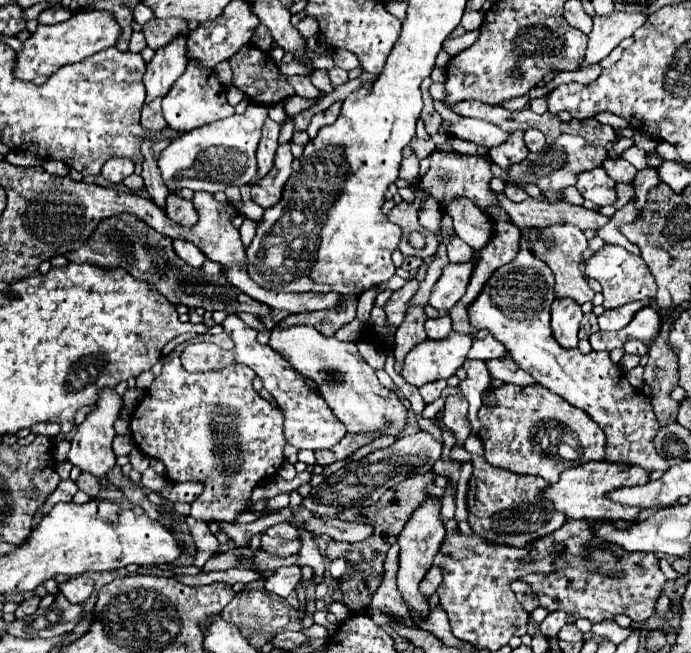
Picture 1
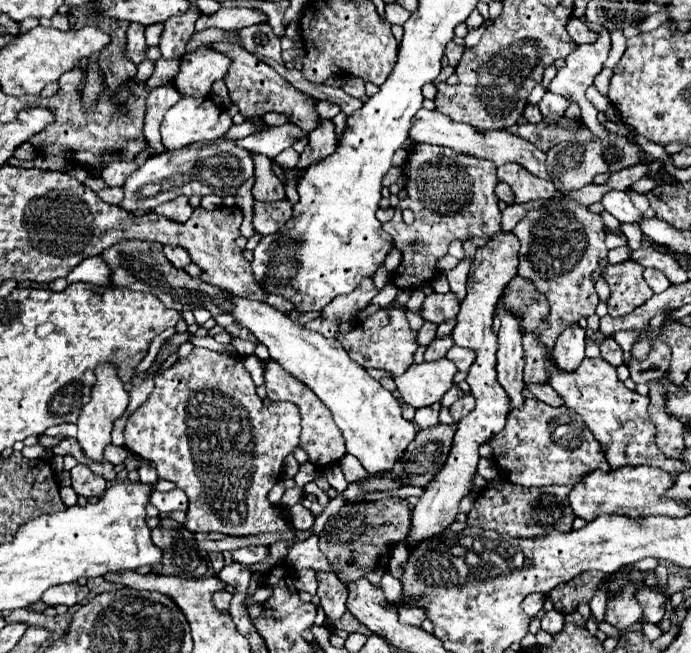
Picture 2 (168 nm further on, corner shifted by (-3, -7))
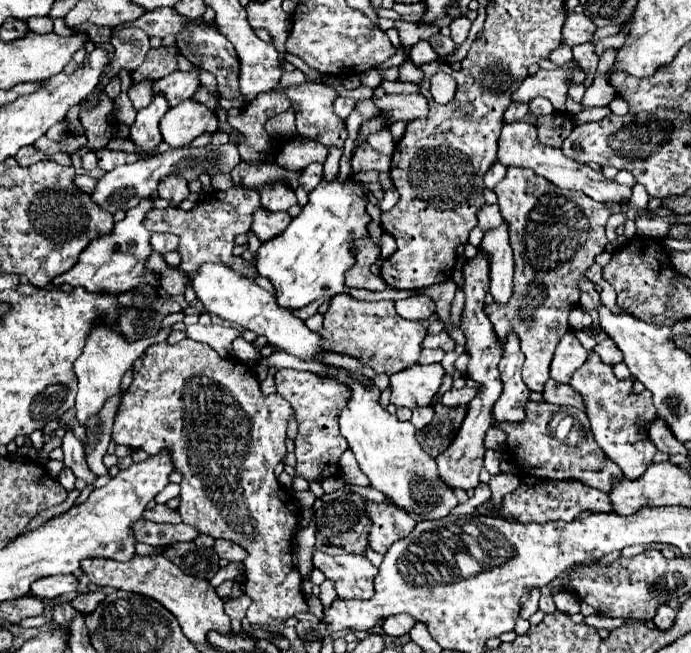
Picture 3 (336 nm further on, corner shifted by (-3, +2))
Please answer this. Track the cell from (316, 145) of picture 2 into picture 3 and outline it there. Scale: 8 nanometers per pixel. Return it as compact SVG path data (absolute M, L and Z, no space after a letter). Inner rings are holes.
M312 163L312 165L308 165L302 171L302 175L298 179L300 181L300 187L296 189L296 197L298 197L298 205L300 207L304 207L308 203L308 193L320 183L320 179L322 179L322 165Z

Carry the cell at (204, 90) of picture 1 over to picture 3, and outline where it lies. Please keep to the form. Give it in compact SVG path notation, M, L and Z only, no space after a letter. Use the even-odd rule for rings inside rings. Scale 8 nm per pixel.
M186 99L180 105L166 111L160 121L162 139L178 149L188 145L192 139L218 131L218 117L208 107L196 103L194 99Z

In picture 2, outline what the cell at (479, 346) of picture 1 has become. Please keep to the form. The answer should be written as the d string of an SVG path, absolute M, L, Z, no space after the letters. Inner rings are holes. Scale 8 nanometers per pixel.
M452 346L446 354L446 358L454 360L454 364L458 366L460 372L468 372L468 368L472 366L472 360L476 360L476 352L472 352L470 348L462 348L462 346Z

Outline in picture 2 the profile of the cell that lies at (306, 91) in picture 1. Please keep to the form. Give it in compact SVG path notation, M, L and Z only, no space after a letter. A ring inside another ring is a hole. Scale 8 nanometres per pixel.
M318 100L316 102L316 112L320 114L320 118L334 118L340 112L340 108L338 108L338 104L332 104L332 102L326 102L326 100Z

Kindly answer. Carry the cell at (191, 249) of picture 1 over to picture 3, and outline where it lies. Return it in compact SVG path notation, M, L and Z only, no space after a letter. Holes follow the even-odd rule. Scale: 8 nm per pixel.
M152 233L150 245L156 253L168 253L168 251L176 251L178 239L176 235L170 235L170 233Z

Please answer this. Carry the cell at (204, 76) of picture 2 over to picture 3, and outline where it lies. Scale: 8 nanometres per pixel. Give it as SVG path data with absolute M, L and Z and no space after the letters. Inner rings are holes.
M174 71L172 75L166 75L164 79L152 83L152 95L164 95L168 99L168 105L174 107L184 99L190 99L198 89L198 85L200 85L198 71L190 71L190 73Z

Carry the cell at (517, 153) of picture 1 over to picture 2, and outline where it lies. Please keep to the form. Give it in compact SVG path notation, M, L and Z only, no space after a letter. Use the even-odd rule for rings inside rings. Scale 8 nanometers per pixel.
M504 164L498 168L498 180L508 182L516 196L516 204L530 202L530 200L546 200L546 208L540 212L528 212L524 220L514 226L514 234L520 240L520 266L518 274L530 278L540 292L546 294L550 302L550 318L544 326L538 328L536 334L524 338L524 352L526 352L526 368L524 368L524 382L546 382L548 374L544 368L544 350L538 342L552 348L560 332L578 322L580 318L588 318L596 312L598 294L590 280L592 272L598 268L598 260L606 258L608 248L604 244L604 224L600 214L590 212L586 206L576 202L564 202L558 196L558 190L552 182L540 180L532 176L526 168L518 164Z

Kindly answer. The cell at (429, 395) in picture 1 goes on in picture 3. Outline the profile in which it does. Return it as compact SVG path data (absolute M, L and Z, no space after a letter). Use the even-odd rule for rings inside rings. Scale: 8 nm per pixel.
M430 405L418 407L418 409L414 409L410 423L412 423L416 429L422 429L424 425L428 425L428 423L432 421L432 417L434 417L434 409L432 409Z

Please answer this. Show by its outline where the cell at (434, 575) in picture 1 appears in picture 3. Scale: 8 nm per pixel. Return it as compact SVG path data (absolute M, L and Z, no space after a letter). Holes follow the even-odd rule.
M392 615L382 623L382 631L388 637L402 637L402 635L408 635L414 623L416 621L410 615Z

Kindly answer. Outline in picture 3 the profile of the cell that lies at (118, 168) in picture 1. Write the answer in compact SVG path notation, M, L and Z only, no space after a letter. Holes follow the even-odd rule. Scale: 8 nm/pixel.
M98 149L96 157L98 157L98 167L104 169L104 171L112 171L118 165L126 165L126 163L136 163L138 161L138 157L134 153L110 151L110 149Z

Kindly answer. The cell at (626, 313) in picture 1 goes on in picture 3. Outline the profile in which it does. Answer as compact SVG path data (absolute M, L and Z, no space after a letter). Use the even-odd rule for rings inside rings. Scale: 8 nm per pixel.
M580 283L580 305L584 309L596 309L600 305L600 295L594 291L594 283Z

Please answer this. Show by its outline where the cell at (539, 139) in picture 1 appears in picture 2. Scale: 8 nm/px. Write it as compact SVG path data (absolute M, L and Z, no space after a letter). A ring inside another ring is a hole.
M420 108L414 116L412 122L412 130L410 130L410 138L414 138L416 142L426 142L426 144L434 144L434 146L446 146L452 148L456 152L462 154L470 154L476 156L480 160L490 160L496 166L502 166L506 162L518 162L520 166L524 166L526 170L530 170L532 174L536 174L538 178L548 178L548 170L544 166L546 154L540 152L532 142L514 136L506 130L492 130L492 132L476 132L476 128L470 128L470 124L464 122L452 122L448 116L440 114L438 110L430 112L426 108Z

